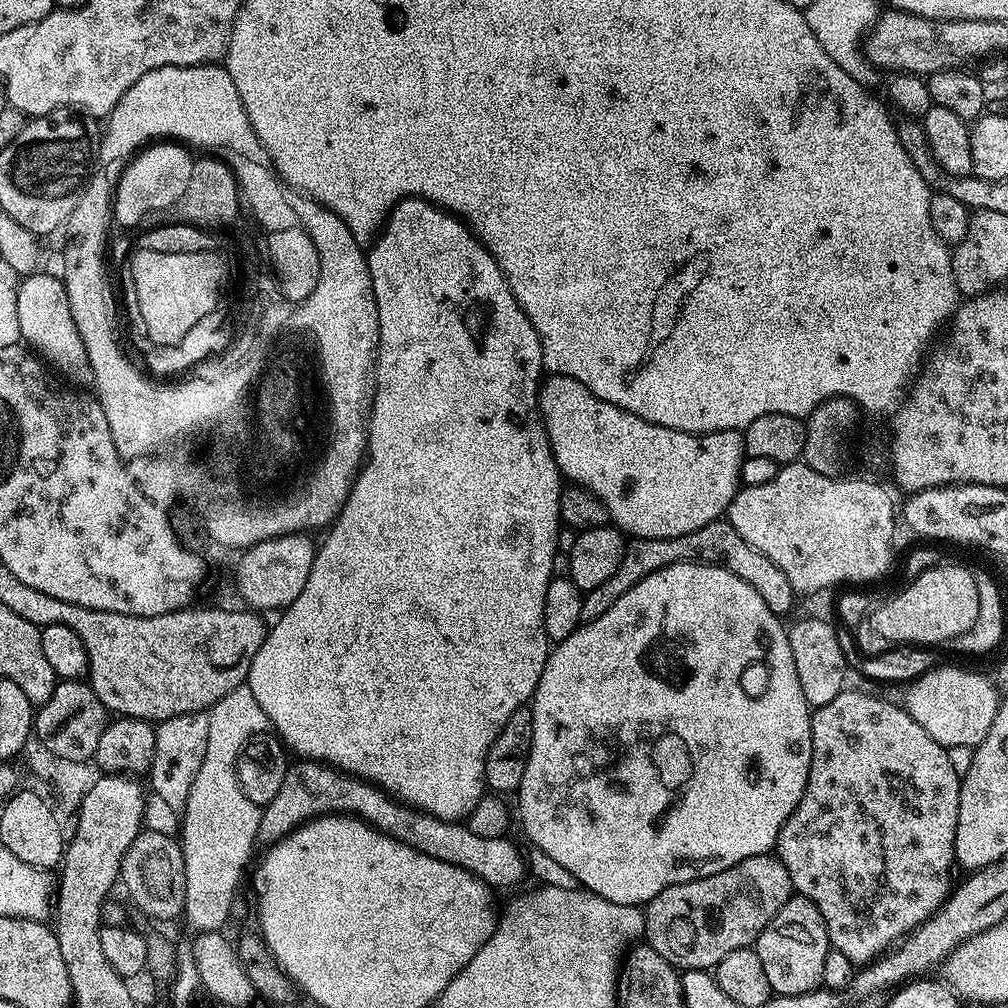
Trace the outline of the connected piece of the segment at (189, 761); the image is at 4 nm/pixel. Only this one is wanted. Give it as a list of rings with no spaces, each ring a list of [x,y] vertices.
[[[205,712],[176,715],[174,718],[161,721],[155,729],[154,762],[148,771],[151,789],[161,795],[161,799],[164,799],[174,811],[183,813],[190,787],[198,776],[198,769],[202,766],[206,754],[209,718]]]

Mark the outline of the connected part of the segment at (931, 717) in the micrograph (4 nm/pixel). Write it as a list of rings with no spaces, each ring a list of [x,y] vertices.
[[[933,667],[911,681],[904,689],[902,707],[934,742],[943,748],[968,746],[975,749],[986,738],[998,703],[998,689],[991,679],[964,668]]]

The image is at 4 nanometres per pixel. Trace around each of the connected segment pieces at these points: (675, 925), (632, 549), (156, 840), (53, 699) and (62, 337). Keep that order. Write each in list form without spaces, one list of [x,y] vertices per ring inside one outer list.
[[[769,854],[766,856],[746,858],[742,862],[730,866],[726,870],[722,870],[718,874],[710,874],[709,876],[698,878],[697,880],[670,886],[666,890],[662,890],[653,900],[648,901],[642,908],[644,914],[643,939],[659,956],[666,958],[666,962],[670,962],[673,968],[677,970],[712,970],[715,969],[718,962],[722,962],[722,958],[726,958],[726,954],[730,954],[739,948],[753,947],[756,939],[762,934],[762,930],[774,918],[774,914],[778,914],[778,910],[782,910],[784,903],[786,903],[793,894],[794,889],[790,882],[790,874],[786,874],[786,866],[782,866],[782,862],[776,859],[775,855]]]
[[[721,518],[690,534],[674,538],[637,536],[629,539],[624,545],[622,562],[618,562],[618,570],[614,570],[614,574],[610,574],[610,578],[606,578],[602,586],[584,593],[582,621],[587,622],[606,614],[606,610],[610,610],[610,606],[614,606],[614,602],[618,602],[618,598],[622,598],[622,594],[630,590],[630,586],[642,582],[642,578],[671,564],[712,564],[716,568],[725,568],[730,574],[742,578],[742,582],[746,582],[746,586],[751,586],[762,597],[762,602],[766,602],[766,606],[770,606],[770,610],[777,614],[790,611],[792,599],[797,599],[798,596],[790,586],[790,578],[786,578],[786,574],[782,574],[782,570],[778,570],[778,566],[774,566],[774,562],[770,562],[770,558],[766,558],[762,550],[750,546],[750,542],[746,542],[746,538],[742,538],[742,534],[734,530],[728,519]]]
[[[141,830],[126,850],[119,879],[133,905],[140,907],[153,921],[172,920],[181,915],[186,898],[186,870],[180,840],[166,834]]]
[[[83,679],[60,680],[54,694],[50,694],[50,702],[39,705],[35,713],[34,733],[57,760],[91,761],[109,722],[110,713],[98,694],[94,694],[91,684]]]
[[[37,270],[21,279],[18,290],[18,326],[23,343],[53,369],[56,367],[64,372],[80,372],[88,368],[86,348],[78,328],[74,326],[68,295],[59,275],[47,276],[44,270]]]

